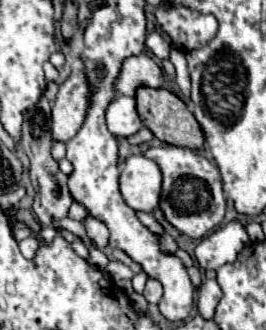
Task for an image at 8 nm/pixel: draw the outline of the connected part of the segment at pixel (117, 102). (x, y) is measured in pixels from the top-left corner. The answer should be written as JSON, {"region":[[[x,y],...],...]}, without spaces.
{"region":[[[117,95],[109,103],[105,119],[107,119],[107,129],[119,137],[129,137],[143,127],[143,121],[139,119],[135,109],[135,99],[125,95]]]}

